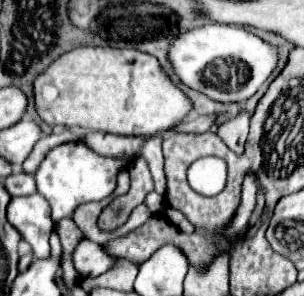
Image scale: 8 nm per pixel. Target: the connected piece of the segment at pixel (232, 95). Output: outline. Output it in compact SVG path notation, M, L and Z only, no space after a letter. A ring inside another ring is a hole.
M208 23L208 25L202 25L202 27L172 35L170 47L168 47L168 61L172 63L174 75L180 79L182 85L186 85L194 91L200 91L206 97L210 97L214 101L220 101L220 103L240 103L240 101L246 101L248 97L252 97L258 91L258 87L266 81L266 77L274 71L276 49L272 45L264 43L262 39L258 39L256 35L252 35L250 31L242 29L242 27ZM214 59L238 59L238 61L246 63L246 67L250 71L246 83L236 91L218 91L218 89L206 85L204 79L202 79L202 73Z

